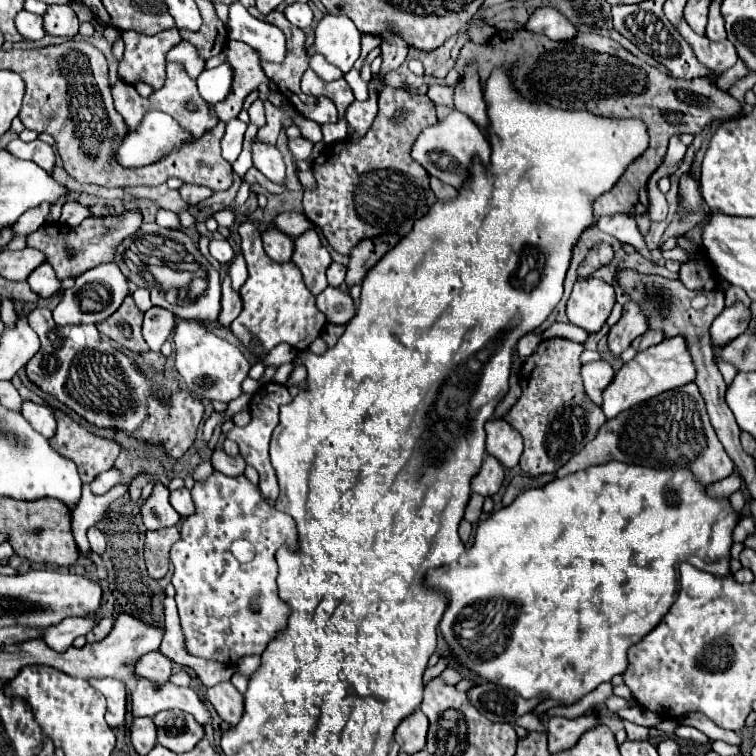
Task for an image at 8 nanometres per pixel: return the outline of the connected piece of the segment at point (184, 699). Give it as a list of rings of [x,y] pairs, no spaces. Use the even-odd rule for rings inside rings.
[[[139,679],[137,689],[131,693],[133,717],[155,717],[159,711],[167,709],[181,709],[185,713],[191,713],[203,727],[211,721],[209,711],[193,689],[175,687],[171,681],[163,685],[163,689],[151,689],[149,681]]]

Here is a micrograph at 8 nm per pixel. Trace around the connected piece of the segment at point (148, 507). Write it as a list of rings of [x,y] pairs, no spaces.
[[[157,483],[153,487],[151,497],[141,507],[141,515],[143,515],[145,527],[151,529],[151,531],[163,529],[163,527],[173,527],[173,525],[177,525],[181,521],[179,513],[175,513],[175,509],[171,509],[169,489],[165,485],[161,485],[161,483]]]

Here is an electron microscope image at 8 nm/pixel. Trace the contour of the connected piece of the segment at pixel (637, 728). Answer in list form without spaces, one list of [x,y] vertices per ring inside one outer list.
[[[625,721],[625,731],[627,731],[627,739],[629,741],[643,741],[643,739],[649,737],[649,729],[647,727],[641,727],[641,725],[629,723],[629,721]]]

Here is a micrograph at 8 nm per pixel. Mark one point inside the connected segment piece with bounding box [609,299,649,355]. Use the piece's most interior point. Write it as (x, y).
(632, 323)

